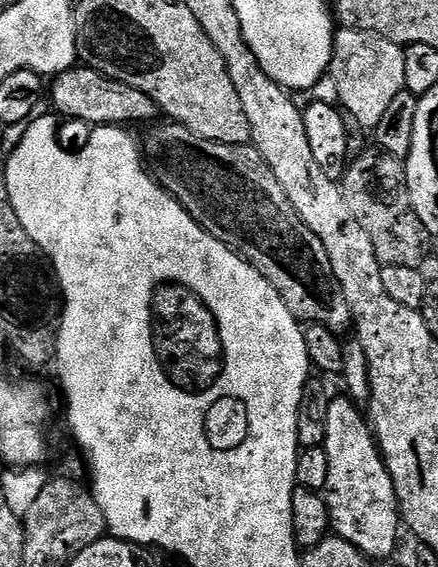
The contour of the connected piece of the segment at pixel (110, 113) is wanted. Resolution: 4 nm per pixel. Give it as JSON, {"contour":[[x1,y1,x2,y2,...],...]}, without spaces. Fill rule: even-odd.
{"contour":[[86,64,75,65,73,70,66,70,63,74,53,79,54,87,49,87,48,98,54,101,54,106,66,118,79,118,82,122,90,122,91,127,95,126,121,126,125,127,126,122,150,122,154,117,159,117,158,105,152,100,152,96,144,96,132,84,124,84,120,80,112,80,108,75,91,68]]}

